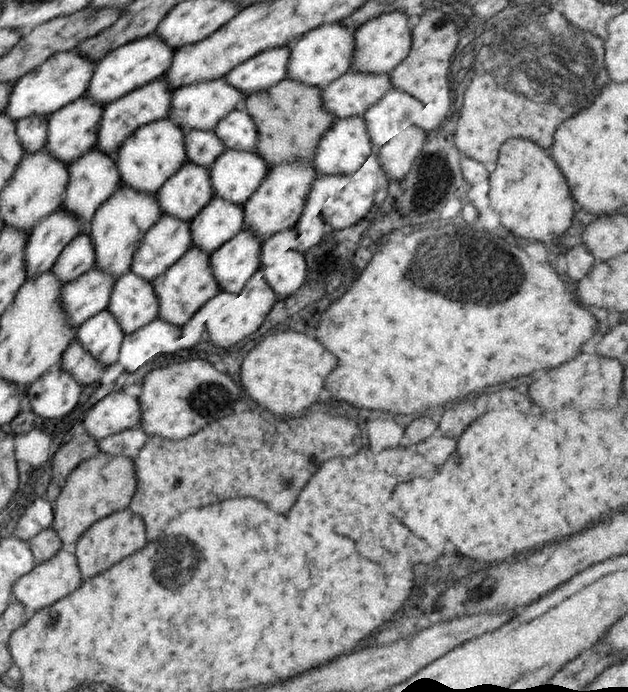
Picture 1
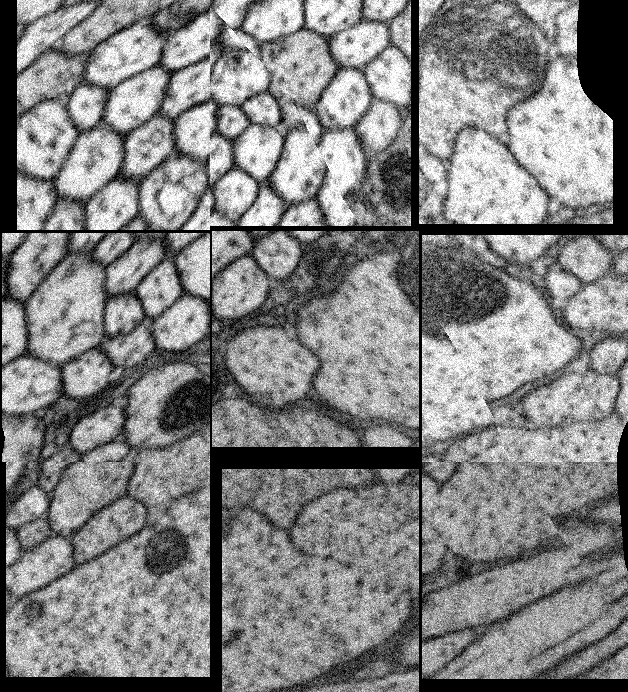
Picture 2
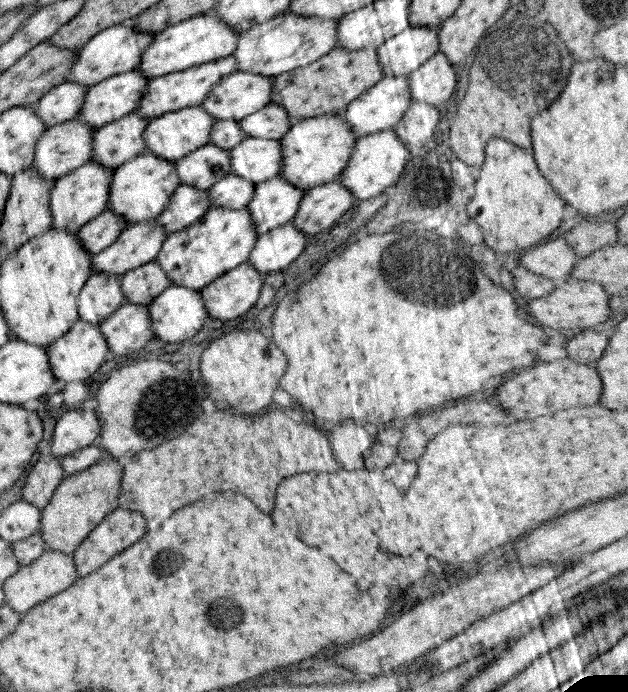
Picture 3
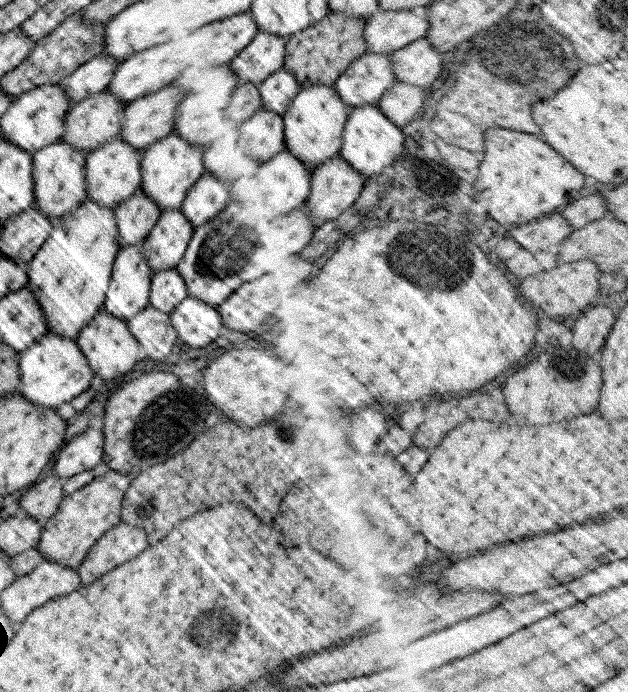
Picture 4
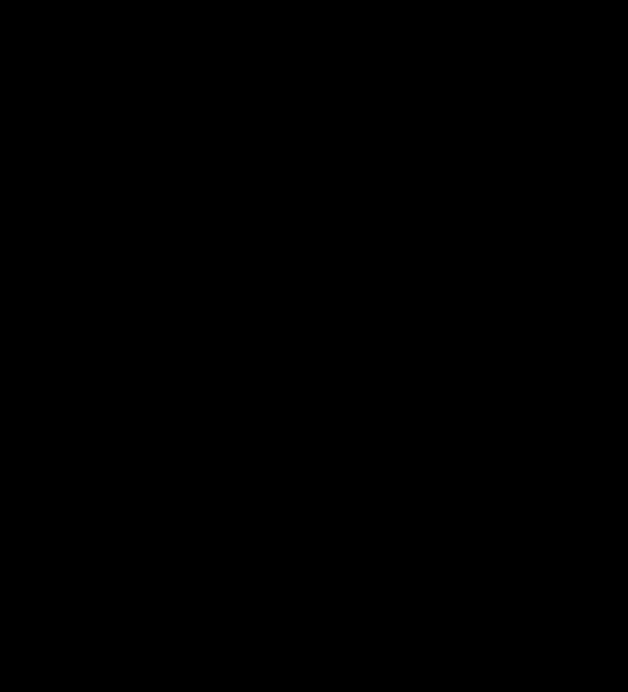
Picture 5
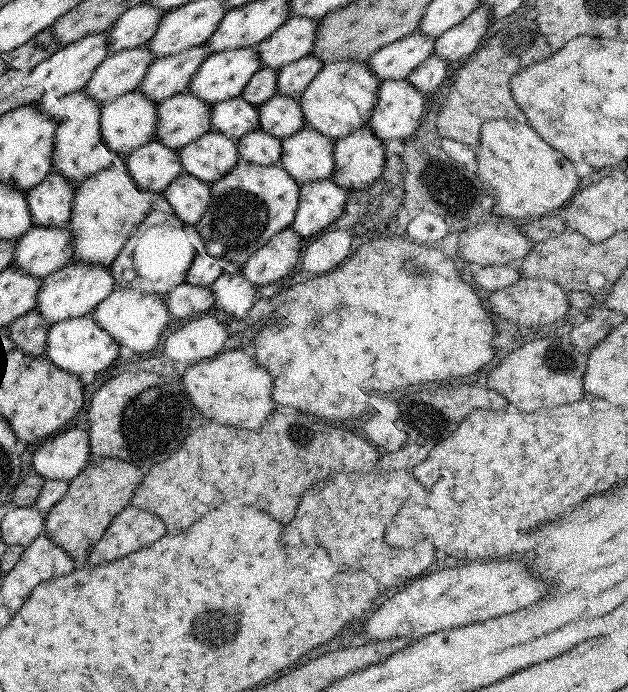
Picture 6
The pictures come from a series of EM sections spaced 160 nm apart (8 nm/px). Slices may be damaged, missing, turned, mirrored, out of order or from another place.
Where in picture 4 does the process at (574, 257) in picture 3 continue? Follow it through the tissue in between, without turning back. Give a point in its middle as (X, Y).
(549, 234)

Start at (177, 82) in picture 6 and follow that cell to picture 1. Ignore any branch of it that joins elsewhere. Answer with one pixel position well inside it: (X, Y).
(93, 179)

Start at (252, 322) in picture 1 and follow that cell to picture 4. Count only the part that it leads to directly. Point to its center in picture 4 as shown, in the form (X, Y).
(247, 307)

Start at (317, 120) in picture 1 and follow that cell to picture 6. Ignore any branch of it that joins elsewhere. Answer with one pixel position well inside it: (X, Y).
(359, 32)

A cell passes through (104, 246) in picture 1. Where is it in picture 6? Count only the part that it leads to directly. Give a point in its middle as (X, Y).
(183, 119)

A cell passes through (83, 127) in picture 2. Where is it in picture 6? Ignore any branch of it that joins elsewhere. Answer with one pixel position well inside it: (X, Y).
(136, 28)

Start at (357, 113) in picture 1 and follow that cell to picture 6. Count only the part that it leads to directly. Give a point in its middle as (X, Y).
(450, 6)

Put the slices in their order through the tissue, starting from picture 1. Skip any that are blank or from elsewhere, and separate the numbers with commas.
1, 2, 3, 4, 6

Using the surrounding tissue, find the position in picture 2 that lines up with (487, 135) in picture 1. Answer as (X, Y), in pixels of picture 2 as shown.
(442, 130)

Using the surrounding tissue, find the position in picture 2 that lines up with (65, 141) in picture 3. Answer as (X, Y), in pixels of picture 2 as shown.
(110, 130)

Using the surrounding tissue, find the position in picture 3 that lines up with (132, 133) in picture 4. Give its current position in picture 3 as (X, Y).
(117, 140)

